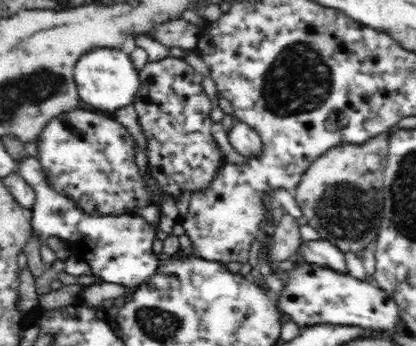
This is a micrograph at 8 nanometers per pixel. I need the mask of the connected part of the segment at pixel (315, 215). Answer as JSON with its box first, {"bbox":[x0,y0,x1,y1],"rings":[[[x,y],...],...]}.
{"bbox":[291,130,393,253],"rings":[[[389,130],[378,134],[359,145],[331,148],[312,161],[299,184],[291,191],[302,215],[308,219],[307,225],[318,232],[320,239],[332,243],[343,253],[364,251],[377,239],[383,219],[380,188],[387,163],[389,138],[393,132]]]}

